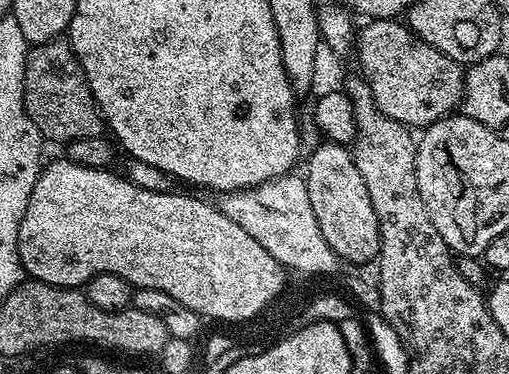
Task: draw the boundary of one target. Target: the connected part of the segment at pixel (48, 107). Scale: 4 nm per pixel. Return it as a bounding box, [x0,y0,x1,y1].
[25,39,107,143]

